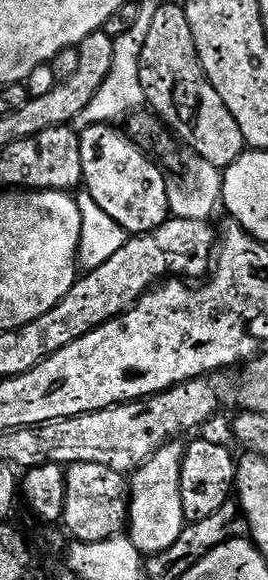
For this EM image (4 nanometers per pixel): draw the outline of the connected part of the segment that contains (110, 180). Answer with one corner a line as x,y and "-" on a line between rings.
94,123
91,127
81,128
78,140
80,141
80,163
84,165
84,191
116,221
131,236
143,235
160,225
164,225
171,218
169,197
166,192
168,179
162,176
162,171
150,160
151,156
142,148
131,141
125,130
114,125
105,123

